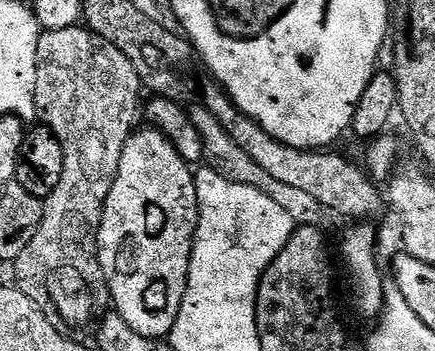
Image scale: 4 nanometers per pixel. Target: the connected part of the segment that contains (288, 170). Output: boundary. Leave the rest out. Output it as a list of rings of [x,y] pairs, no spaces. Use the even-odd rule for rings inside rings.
[[[211,79],[207,81],[203,87],[202,104],[215,115],[215,119],[223,125],[231,139],[245,153],[250,154],[271,177],[283,185],[292,185],[295,189],[307,192],[319,201],[324,210],[349,217],[353,219],[351,221],[372,219],[371,217],[385,206],[384,196],[382,192],[380,195],[377,189],[378,184],[362,166],[357,167],[347,158],[335,154],[335,151],[303,151],[297,147],[283,145],[239,110],[219,83]]]

